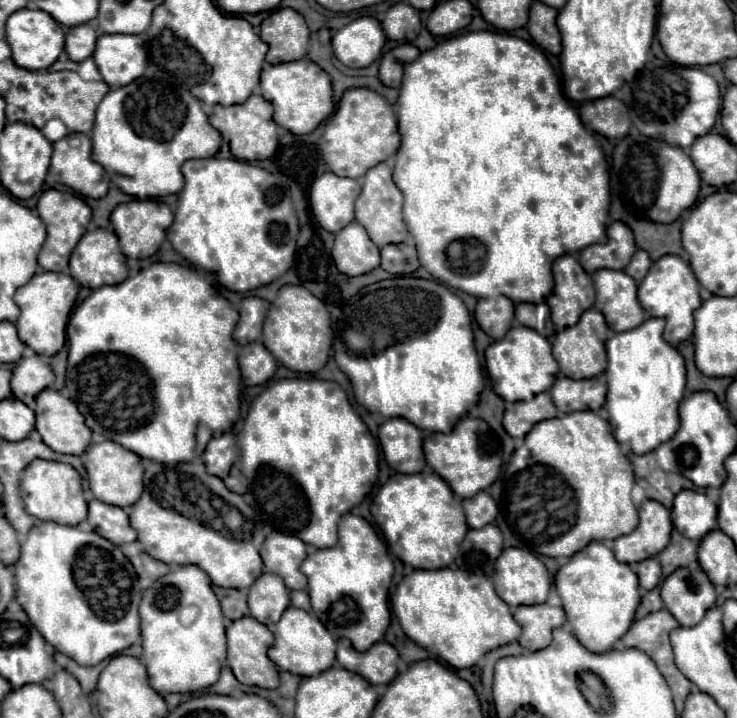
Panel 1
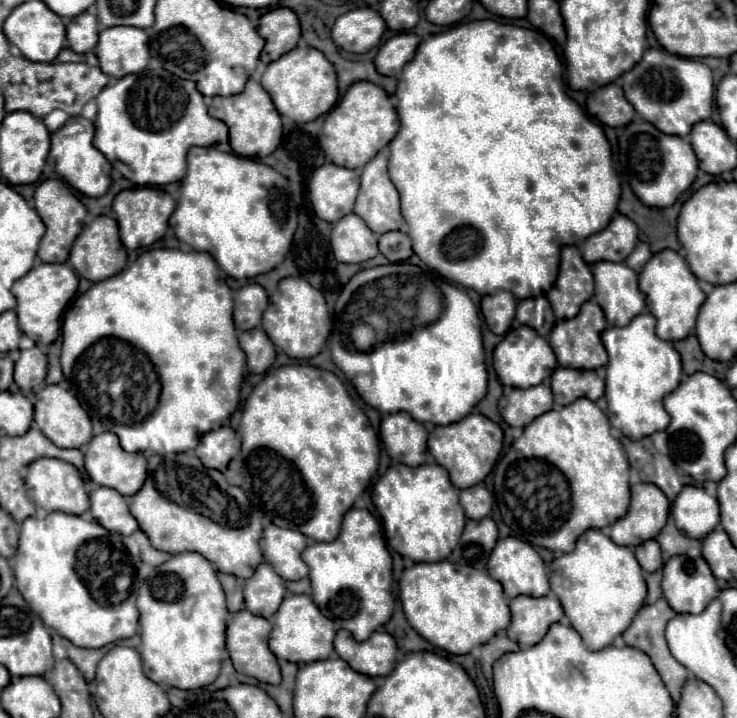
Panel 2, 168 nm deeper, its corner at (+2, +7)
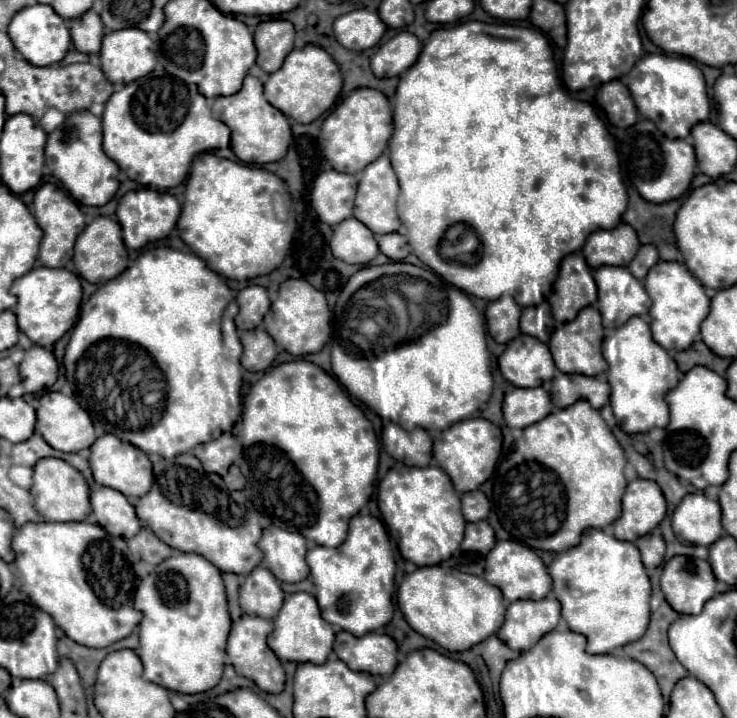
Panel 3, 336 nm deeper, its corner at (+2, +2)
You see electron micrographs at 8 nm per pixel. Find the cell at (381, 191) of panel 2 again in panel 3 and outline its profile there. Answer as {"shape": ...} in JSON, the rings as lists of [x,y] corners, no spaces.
{"shape":[[[381,155],[377,161],[369,163],[361,175],[359,175],[359,187],[357,187],[357,197],[355,197],[355,217],[367,225],[375,235],[385,235],[385,233],[395,233],[401,227],[401,221],[397,217],[397,195],[399,195],[399,181],[397,175],[389,163],[387,155]]]}

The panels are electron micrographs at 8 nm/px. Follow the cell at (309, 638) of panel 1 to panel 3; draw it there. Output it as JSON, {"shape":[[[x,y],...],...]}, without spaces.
{"shape":[[[309,593],[287,595],[279,615],[273,619],[273,625],[275,629],[269,635],[269,647],[273,649],[273,653],[277,653],[279,659],[295,661],[295,663],[315,663],[315,665],[323,665],[327,661],[333,647],[335,631],[321,617],[315,597],[311,597]]]}

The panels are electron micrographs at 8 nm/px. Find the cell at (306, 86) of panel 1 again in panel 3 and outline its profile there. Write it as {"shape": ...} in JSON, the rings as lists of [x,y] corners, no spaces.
{"shape":[[[305,45],[303,49],[293,49],[281,69],[271,73],[265,83],[265,99],[281,109],[287,117],[295,119],[297,123],[311,123],[319,119],[327,109],[333,107],[337,95],[341,91],[341,71],[337,63],[315,45]]]}

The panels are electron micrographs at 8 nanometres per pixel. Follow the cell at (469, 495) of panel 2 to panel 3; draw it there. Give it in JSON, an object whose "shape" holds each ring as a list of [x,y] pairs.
{"shape":[[[479,489],[473,493],[463,493],[461,505],[463,505],[463,517],[467,521],[483,521],[489,515],[489,499]]]}

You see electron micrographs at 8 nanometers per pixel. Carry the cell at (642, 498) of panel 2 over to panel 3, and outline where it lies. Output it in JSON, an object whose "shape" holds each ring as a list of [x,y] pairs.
{"shape":[[[635,479],[627,485],[627,491],[623,495],[623,513],[621,517],[613,523],[613,535],[621,541],[637,541],[637,537],[643,537],[645,533],[651,533],[665,517],[667,505],[665,497],[655,481],[649,479]]]}

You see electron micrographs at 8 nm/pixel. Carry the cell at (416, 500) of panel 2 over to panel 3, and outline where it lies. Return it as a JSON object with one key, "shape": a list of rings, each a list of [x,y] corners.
{"shape":[[[397,463],[379,483],[377,505],[401,555],[417,567],[447,561],[463,541],[465,519],[459,493],[453,489],[449,475],[441,467],[407,467]]]}

